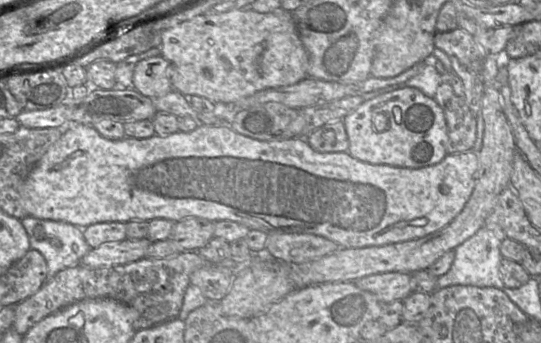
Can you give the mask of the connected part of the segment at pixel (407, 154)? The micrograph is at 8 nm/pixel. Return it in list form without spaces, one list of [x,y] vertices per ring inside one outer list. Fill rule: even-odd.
[[[401,86],[366,100],[342,121],[349,139],[347,152],[365,163],[418,169],[435,165],[448,154],[444,111],[417,88]]]

